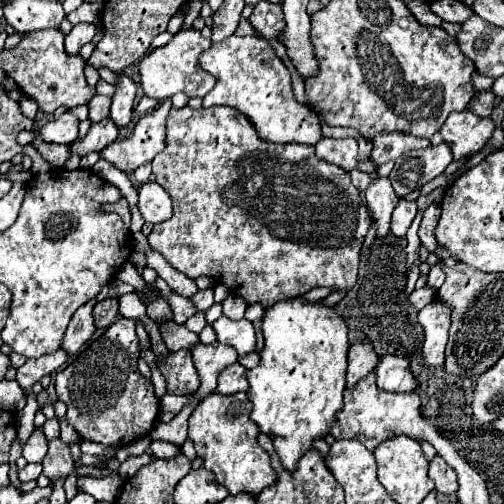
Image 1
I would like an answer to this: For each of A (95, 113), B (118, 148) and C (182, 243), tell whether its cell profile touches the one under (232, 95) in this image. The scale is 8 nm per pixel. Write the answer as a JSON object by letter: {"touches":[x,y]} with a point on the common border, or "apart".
{"A":"apart","B":"apart","C":{"touches":[256,127]}}

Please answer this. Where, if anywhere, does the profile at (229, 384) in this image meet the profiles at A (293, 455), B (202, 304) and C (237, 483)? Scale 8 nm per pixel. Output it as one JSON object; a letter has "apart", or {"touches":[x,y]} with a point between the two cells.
{"A":{"touches":[247,380]},"B":"apart","C":{"touches":[229,394]}}

